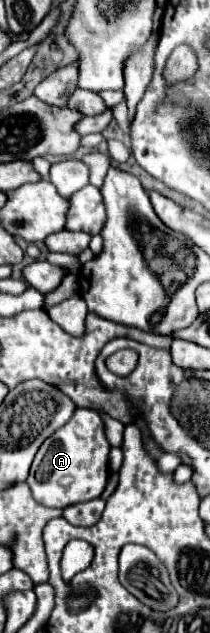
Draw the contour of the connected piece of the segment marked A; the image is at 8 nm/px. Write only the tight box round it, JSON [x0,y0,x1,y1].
[27,408,111,508]

